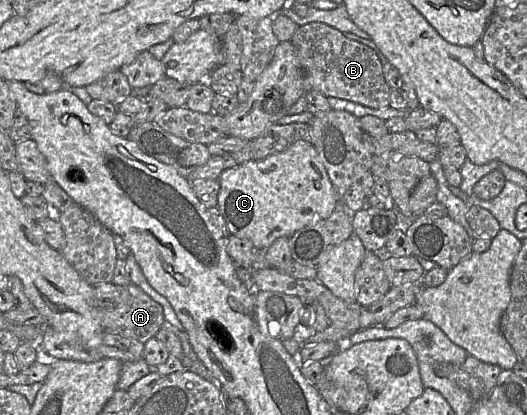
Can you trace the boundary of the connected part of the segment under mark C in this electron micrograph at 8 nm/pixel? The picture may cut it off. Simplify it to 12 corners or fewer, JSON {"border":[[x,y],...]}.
{"border":[[303,140],[228,168],[218,211],[266,250],[338,197]]}

